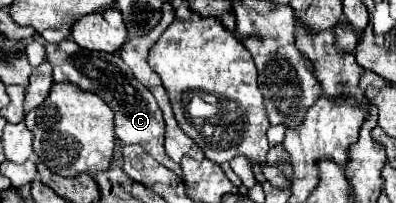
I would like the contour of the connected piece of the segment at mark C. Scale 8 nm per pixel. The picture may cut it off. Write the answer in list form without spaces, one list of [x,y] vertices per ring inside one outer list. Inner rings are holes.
[[[34,38],[46,48],[46,58],[52,64],[52,76],[54,82],[70,80],[72,84],[78,84],[86,88],[88,92],[98,94],[114,112],[114,126],[116,126],[116,136],[122,140],[122,144],[140,144],[152,158],[156,158],[162,166],[170,168],[178,176],[182,176],[180,164],[172,162],[166,152],[164,152],[164,118],[162,110],[156,104],[154,96],[150,90],[142,88],[142,84],[134,78],[130,68],[126,68],[124,60],[118,54],[108,54],[108,52],[90,52],[86,48],[78,48],[74,40],[62,40],[56,44],[50,44],[42,38]]]

